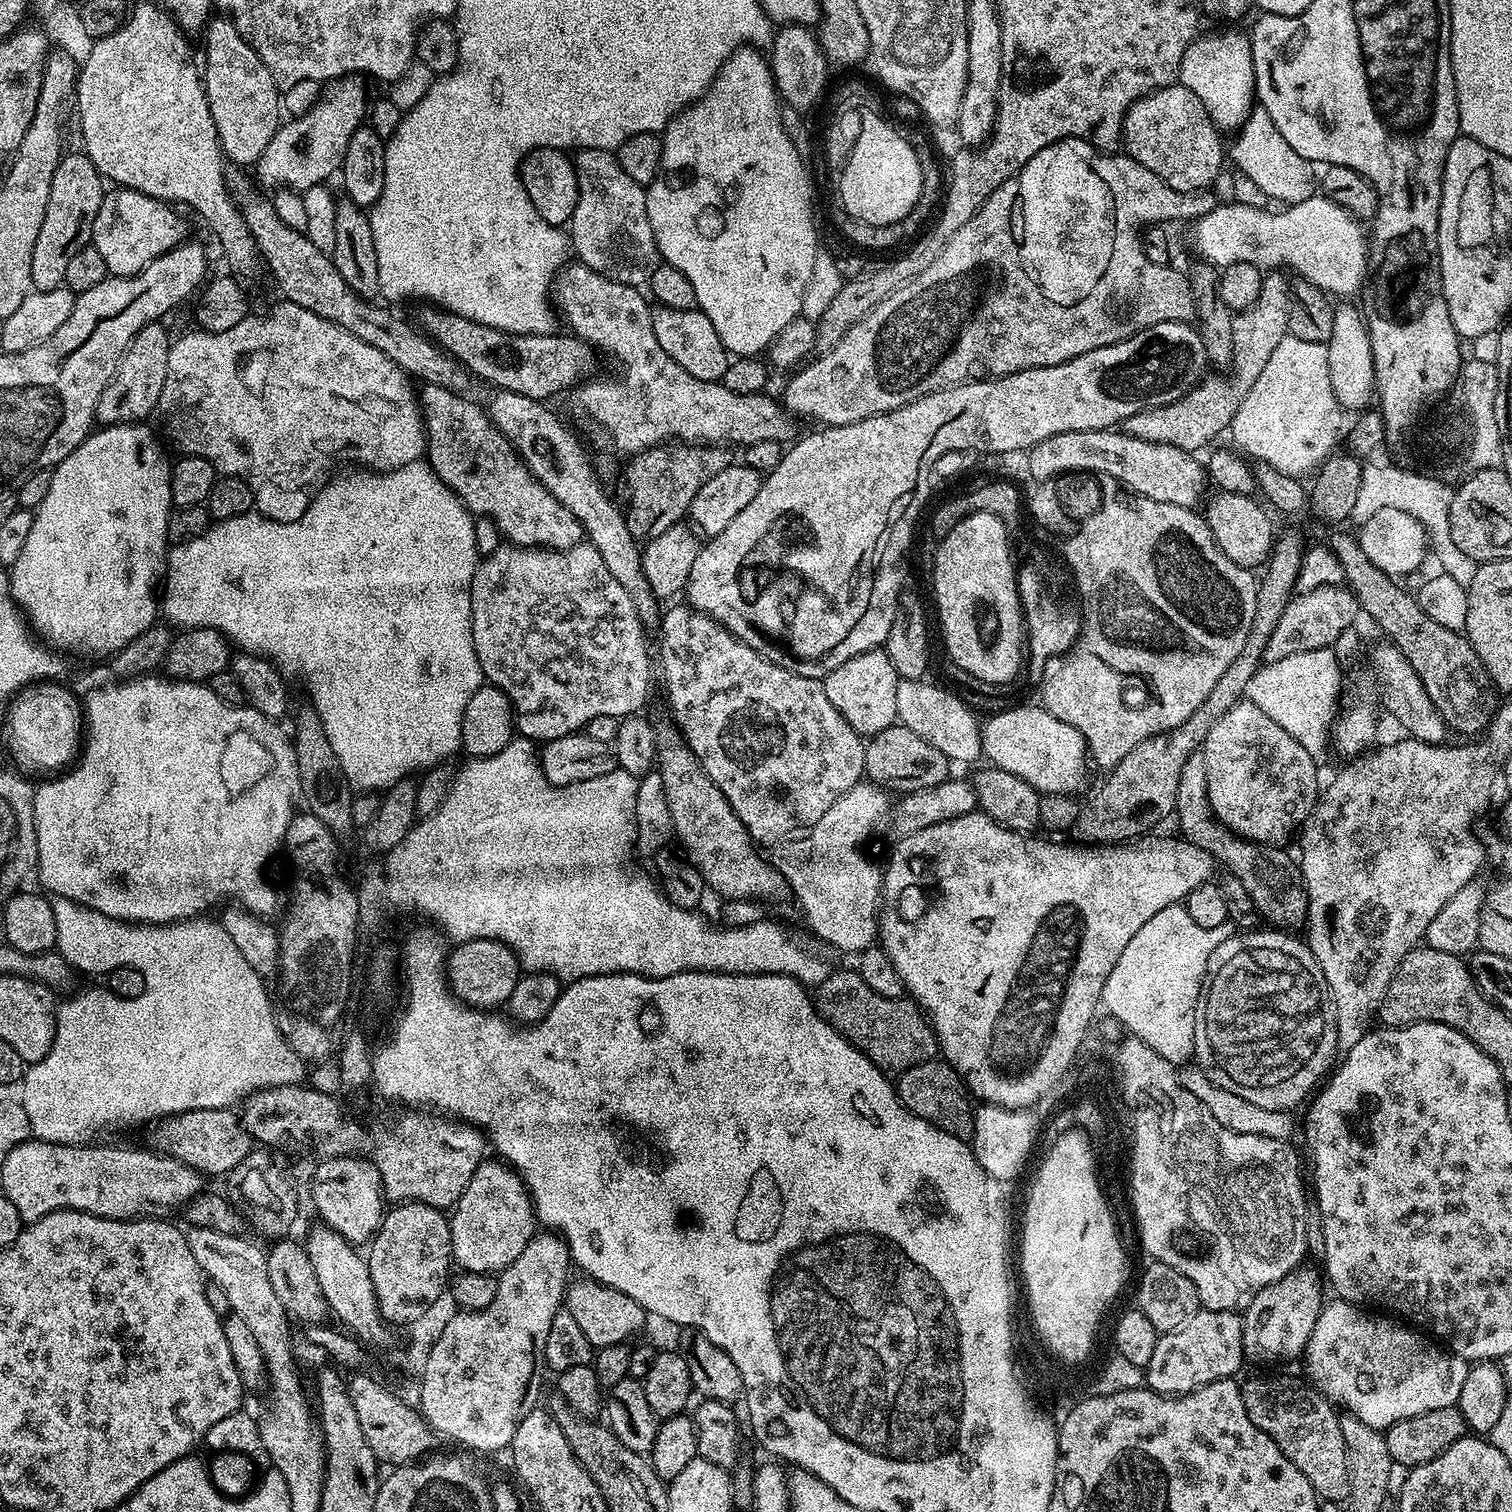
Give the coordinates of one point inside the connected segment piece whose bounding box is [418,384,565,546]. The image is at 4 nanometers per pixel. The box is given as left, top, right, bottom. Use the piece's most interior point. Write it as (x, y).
(463, 446)

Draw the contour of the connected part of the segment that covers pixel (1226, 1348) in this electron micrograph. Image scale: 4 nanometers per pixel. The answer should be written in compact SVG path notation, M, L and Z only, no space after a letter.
M1201 1310L1195 1312L1182 1327L1173 1332L1165 1332L1157 1339L1154 1354L1150 1354L1150 1362L1146 1369L1146 1384L1160 1396L1174 1396L1193 1392L1215 1380L1227 1380L1235 1377L1240 1363L1245 1363L1242 1344L1242 1319L1236 1312L1210 1312Z

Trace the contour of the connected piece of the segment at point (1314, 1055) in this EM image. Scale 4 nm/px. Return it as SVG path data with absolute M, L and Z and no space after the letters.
M1284 930L1260 931L1221 939L1210 954L1200 990L1194 1056L1210 1082L1222 1086L1222 1090L1230 1090L1230 1094L1238 1094L1238 1098L1246 1098L1262 1110L1286 1112L1303 1105L1333 1067L1332 1055L1338 1052L1336 1022L1326 999L1324 976L1307 943L1299 944Z

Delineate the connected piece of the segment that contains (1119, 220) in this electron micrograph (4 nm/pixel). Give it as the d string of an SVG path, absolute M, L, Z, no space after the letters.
M1098 152L1090 158L1090 162L1094 174L1106 183L1106 188L1110 190L1113 216L1116 219L1114 242L1120 248L1120 256L1145 254L1142 250L1141 234L1147 227L1178 219L1194 222L1217 208L1212 205L1212 200L1204 200L1204 196L1196 196L1194 191L1175 191L1162 182L1152 170L1147 170L1146 166L1142 166L1125 152Z

